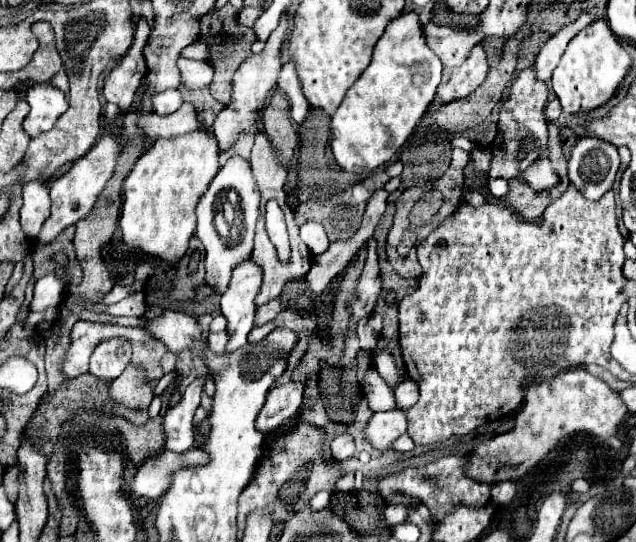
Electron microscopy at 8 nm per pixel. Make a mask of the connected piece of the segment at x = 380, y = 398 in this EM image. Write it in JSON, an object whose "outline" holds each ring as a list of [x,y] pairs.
{"outline":[[[369,368],[365,372],[361,388],[363,388],[363,396],[365,396],[365,400],[367,400],[367,404],[369,404],[369,408],[373,412],[395,408],[395,400],[393,400],[391,388],[387,388],[387,384],[379,378],[379,374],[373,368]]]}

